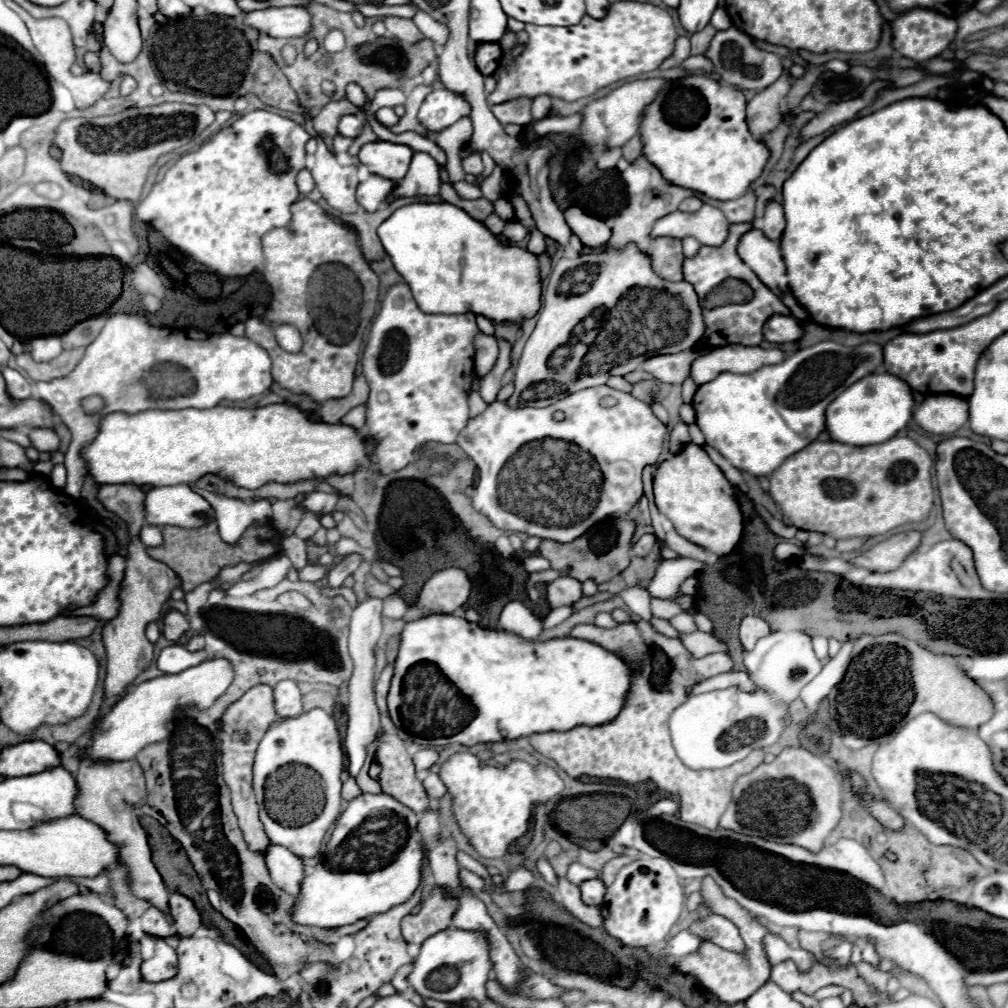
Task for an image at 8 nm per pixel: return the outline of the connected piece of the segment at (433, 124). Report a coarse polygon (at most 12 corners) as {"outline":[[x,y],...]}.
{"outline":[[434,89],[422,103],[418,119],[436,133],[466,117],[472,107]]}

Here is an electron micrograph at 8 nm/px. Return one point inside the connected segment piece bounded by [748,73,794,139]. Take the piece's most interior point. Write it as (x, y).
(764, 114)

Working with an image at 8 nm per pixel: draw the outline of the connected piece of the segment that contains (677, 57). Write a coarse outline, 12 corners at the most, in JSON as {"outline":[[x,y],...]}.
{"outline":[[678,37],[660,69],[676,67],[690,55],[688,37]]}

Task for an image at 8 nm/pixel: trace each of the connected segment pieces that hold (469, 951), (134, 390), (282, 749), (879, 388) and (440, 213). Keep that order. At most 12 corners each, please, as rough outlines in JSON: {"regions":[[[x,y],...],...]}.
{"regions":[[[480,931],[422,943],[408,981],[424,999],[484,1001],[492,959]],[[108,317],[72,373],[38,383],[72,431],[64,493],[104,411],[210,409],[272,385],[268,353]],[[332,715],[278,719],[254,791],[270,843],[316,857],[340,815]],[[872,373],[826,411],[832,441],[884,443],[912,417],[908,383]],[[450,203],[378,237],[424,313],[522,323],[538,255]]]}

